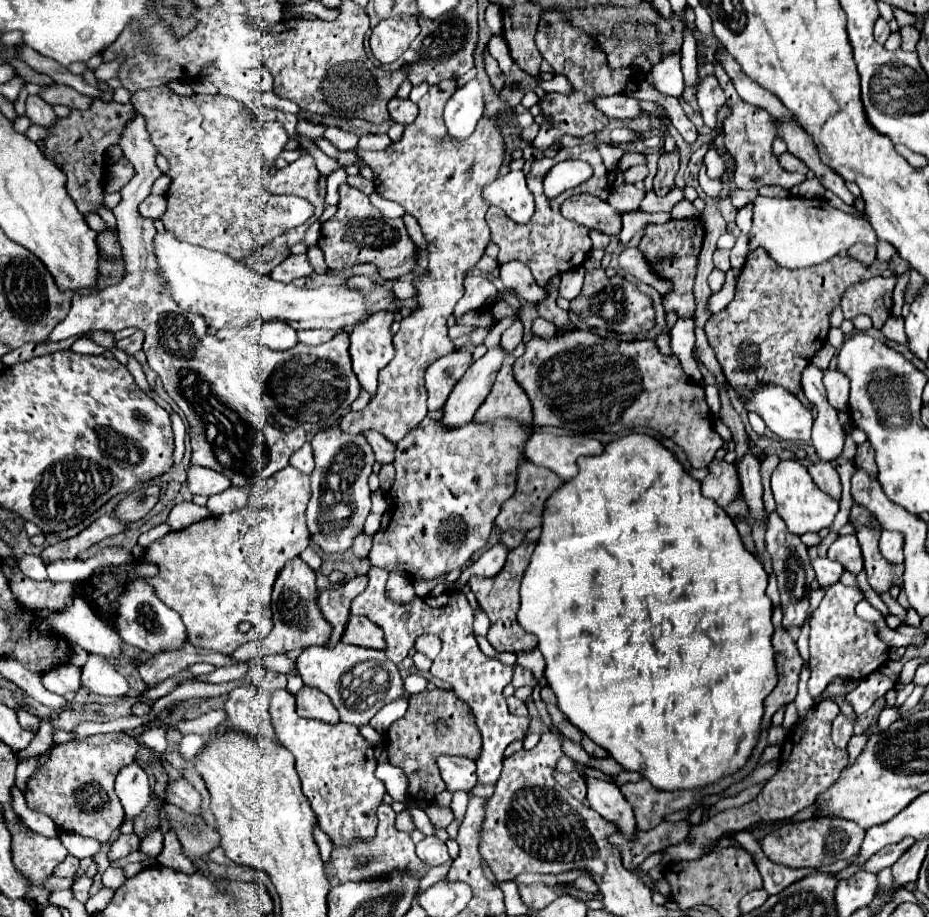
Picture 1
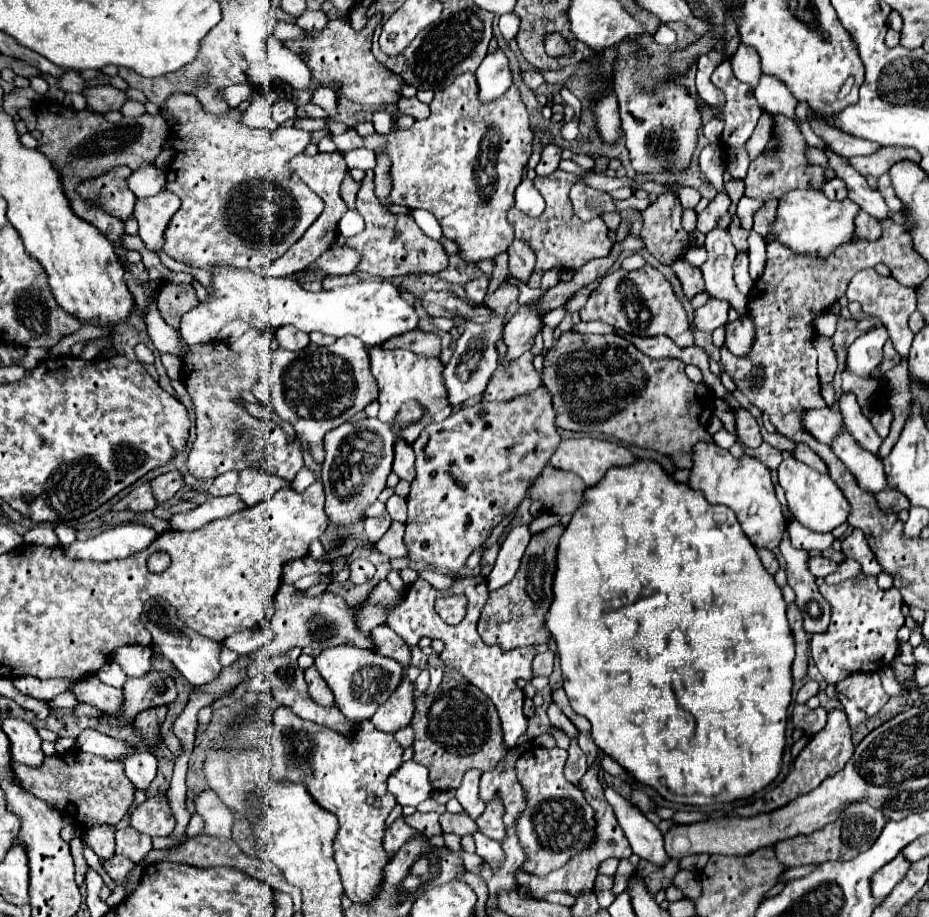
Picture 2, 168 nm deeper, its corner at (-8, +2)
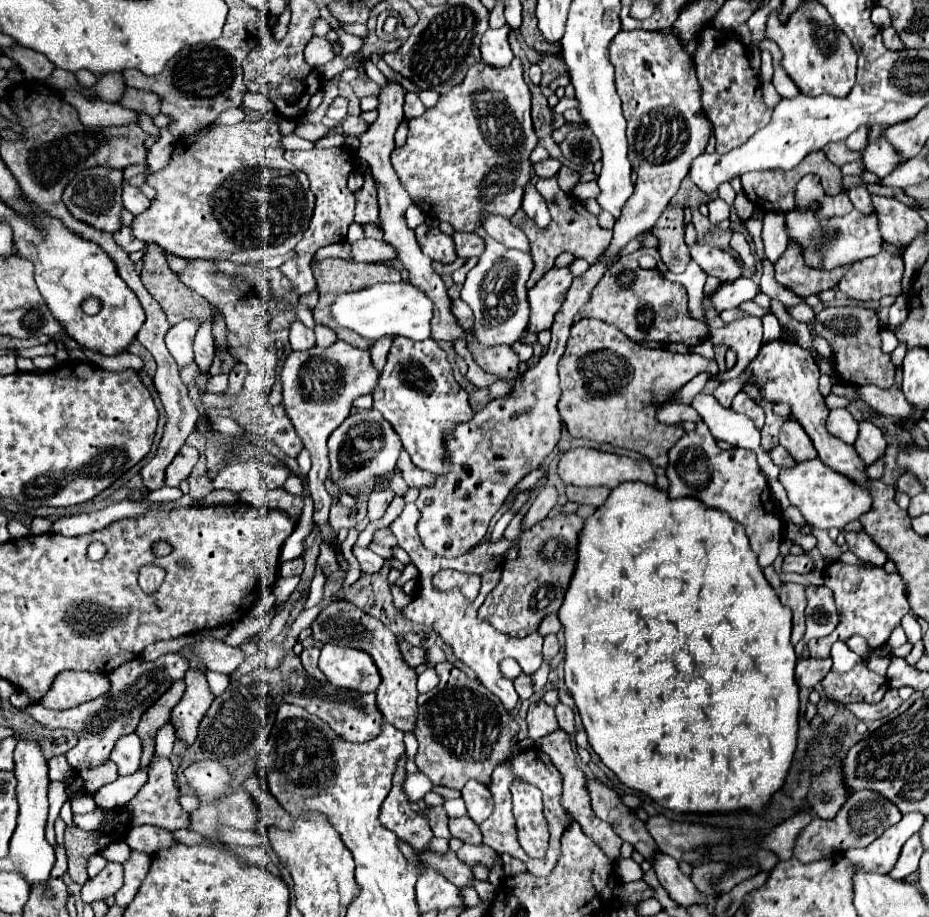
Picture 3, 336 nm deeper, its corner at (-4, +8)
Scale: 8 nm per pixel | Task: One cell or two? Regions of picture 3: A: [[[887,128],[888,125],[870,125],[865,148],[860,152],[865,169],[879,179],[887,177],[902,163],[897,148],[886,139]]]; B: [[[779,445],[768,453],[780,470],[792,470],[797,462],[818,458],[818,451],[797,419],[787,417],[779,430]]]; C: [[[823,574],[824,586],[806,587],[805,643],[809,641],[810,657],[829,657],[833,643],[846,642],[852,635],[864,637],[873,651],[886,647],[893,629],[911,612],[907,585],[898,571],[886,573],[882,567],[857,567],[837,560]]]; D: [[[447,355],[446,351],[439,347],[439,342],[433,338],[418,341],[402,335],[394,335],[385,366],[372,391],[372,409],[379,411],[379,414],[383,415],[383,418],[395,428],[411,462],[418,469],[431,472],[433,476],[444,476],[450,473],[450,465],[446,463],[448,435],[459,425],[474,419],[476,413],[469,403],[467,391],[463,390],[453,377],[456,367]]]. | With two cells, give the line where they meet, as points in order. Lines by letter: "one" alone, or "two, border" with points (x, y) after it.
A: one
B: two, border (779, 445), (786, 448), (798, 461)
C: two, border (824, 586), (831, 591), (839, 623), (831, 632), (809, 641)
D: one

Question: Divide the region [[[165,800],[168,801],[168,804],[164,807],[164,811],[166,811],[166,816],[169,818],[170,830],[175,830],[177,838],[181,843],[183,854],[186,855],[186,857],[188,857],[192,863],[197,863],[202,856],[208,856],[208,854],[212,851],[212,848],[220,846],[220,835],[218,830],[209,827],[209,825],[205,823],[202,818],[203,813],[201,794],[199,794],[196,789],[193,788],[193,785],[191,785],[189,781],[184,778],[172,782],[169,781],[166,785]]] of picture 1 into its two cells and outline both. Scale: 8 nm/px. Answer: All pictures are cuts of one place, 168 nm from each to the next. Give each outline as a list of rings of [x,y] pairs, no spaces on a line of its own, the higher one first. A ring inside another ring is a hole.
[[[184,778],[168,782],[165,800],[188,814],[203,816],[201,794]]]
[[[165,805],[166,816],[169,818],[170,830],[175,830],[183,854],[197,863],[202,856],[208,856],[212,848],[220,846],[218,830],[209,827],[202,817],[188,814],[175,805]]]

